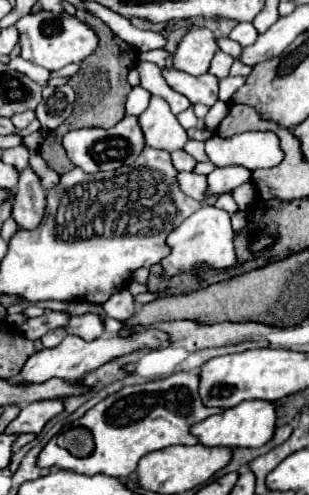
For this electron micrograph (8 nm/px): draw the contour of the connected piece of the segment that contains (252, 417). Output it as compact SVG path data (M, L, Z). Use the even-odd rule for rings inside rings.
M247 400L233 408L227 408L223 414L215 414L195 424L191 432L199 436L199 442L205 446L229 446L229 448L257 448L267 444L275 436L275 402L269 400Z

